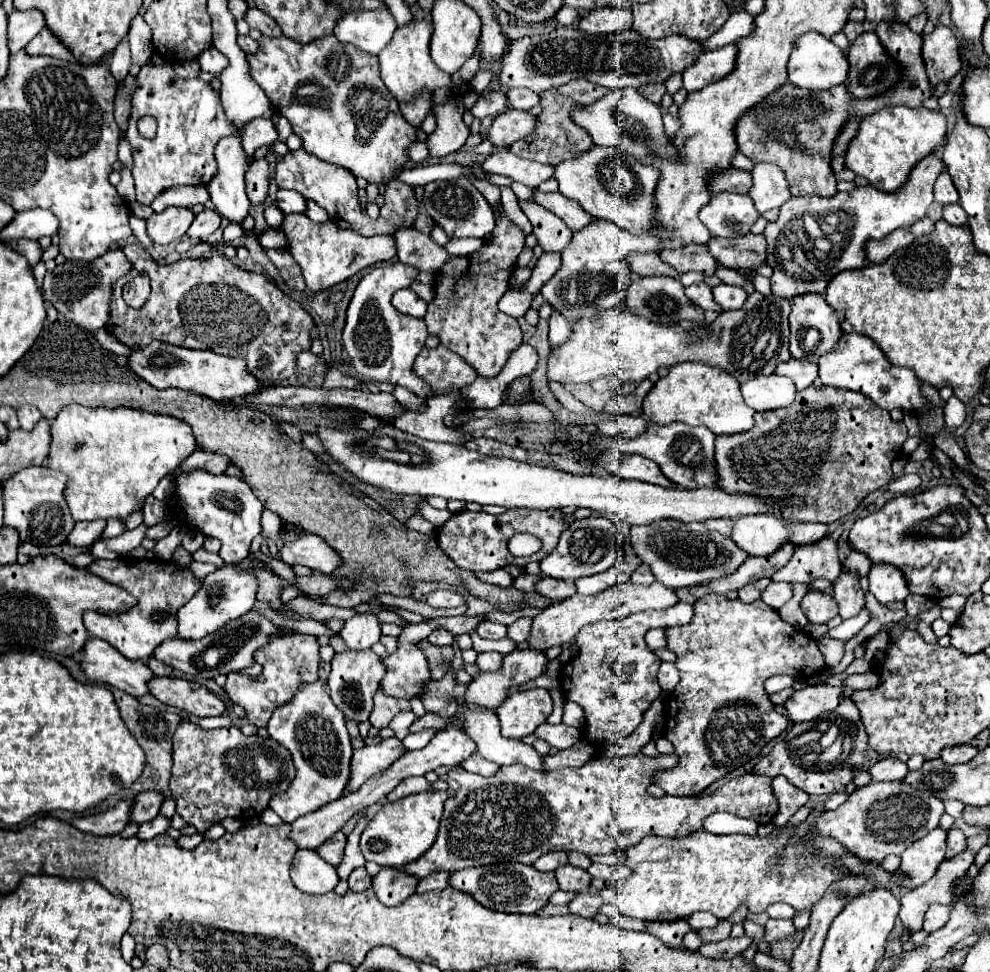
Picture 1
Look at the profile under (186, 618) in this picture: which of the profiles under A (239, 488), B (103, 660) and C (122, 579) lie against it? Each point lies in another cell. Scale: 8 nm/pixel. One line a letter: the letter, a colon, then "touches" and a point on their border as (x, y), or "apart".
A: touches (238, 562)
B: apart
C: touches (182, 606)

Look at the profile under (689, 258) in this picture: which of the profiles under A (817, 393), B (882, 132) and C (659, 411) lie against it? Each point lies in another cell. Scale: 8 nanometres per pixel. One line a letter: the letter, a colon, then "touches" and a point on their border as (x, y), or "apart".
A: apart
B: apart
C: apart

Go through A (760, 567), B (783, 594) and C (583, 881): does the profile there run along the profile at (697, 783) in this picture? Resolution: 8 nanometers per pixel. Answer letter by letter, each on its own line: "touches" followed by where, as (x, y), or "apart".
A: touches (718, 593)
B: touches (768, 604)
C: apart

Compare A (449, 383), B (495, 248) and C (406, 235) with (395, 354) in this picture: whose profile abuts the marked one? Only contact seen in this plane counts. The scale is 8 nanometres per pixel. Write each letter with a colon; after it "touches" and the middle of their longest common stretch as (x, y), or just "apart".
A: touches (419, 376)
B: touches (426, 325)
C: touches (409, 265)

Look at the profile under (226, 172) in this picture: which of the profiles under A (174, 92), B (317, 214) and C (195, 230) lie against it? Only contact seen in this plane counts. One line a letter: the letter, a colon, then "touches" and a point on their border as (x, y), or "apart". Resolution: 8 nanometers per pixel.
A: touches (216, 157)
B: apart
C: touches (218, 213)

